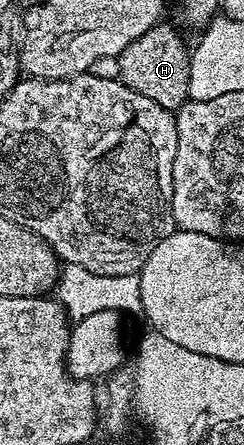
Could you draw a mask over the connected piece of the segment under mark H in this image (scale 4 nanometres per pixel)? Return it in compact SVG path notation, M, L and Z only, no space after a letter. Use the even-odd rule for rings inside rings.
M162 20L157 25L147 28L137 40L131 40L127 48L115 59L116 73L127 88L139 92L139 96L147 96L147 100L155 100L163 108L174 112L181 105L190 101L188 92L188 74L191 50L185 47L181 39L182 31L176 25L168 26L168 21Z

